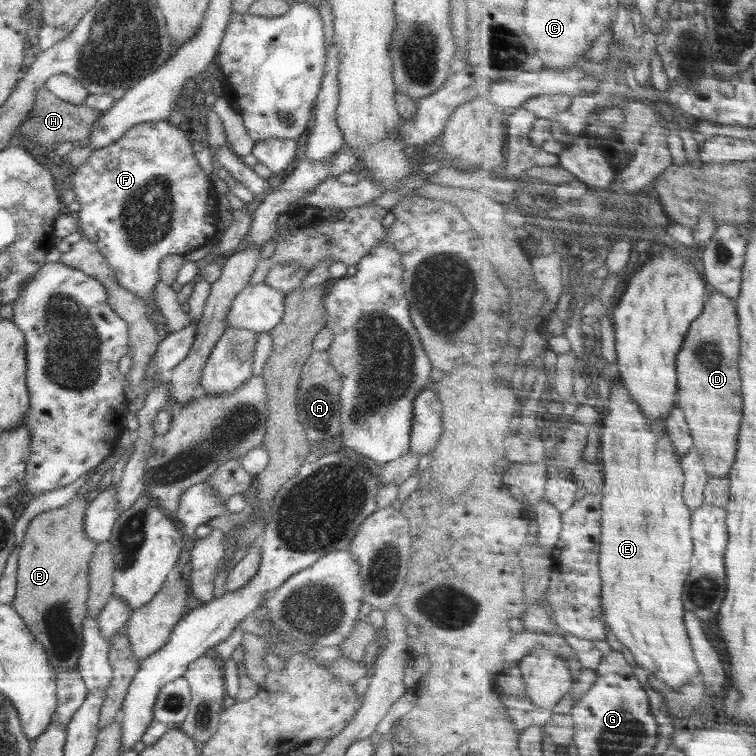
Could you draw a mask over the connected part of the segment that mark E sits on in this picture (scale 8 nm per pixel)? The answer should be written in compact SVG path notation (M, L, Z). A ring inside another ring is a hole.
M621 376L615 378L612 381L611 387L612 408L609 406L609 411L612 410L612 414L609 413L604 421L604 428L601 429L602 436L600 442L602 444L600 451L600 460L603 462L604 473L607 485L605 486L605 497L603 500L604 508L604 535L602 543L602 553L600 556L600 568L602 570L602 602L605 610L605 617L607 623L610 625L612 634L628 647L628 649L634 654L636 661L650 676L658 675L661 679L664 679L670 686L677 688L687 685L695 676L701 671L701 666L697 661L693 649L693 640L690 637L688 626L686 625L686 613L687 608L685 605L684 588L686 588L686 580L692 572L692 556L694 556L694 534L692 534L692 512L686 504L686 498L684 498L684 482L686 482L686 472L684 472L684 466L682 466L682 458L676 454L676 446L674 446L674 440L670 440L668 436L668 428L666 428L666 420L660 420L658 424L652 424L650 418L642 412L643 408L638 406L638 402L633 397L630 389L626 386L626 383L622 380Z

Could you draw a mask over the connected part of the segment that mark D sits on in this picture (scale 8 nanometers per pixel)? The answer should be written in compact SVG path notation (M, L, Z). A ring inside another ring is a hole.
M711 293L705 311L689 330L686 348L680 352L680 404L694 428L696 446L702 448L706 468L710 468L712 476L731 474L744 418L741 316L737 307L735 300L726 293Z

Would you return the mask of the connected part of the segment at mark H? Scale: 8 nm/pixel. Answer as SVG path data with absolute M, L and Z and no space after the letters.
M45 85L34 95L34 103L32 111L26 115L24 123L20 124L18 130L18 142L25 145L28 149L31 147L47 147L60 145L62 143L71 142L82 147L90 145L90 129L94 127L94 123L101 116L100 111L96 111L88 105L74 105L66 101L62 101L50 93Z

